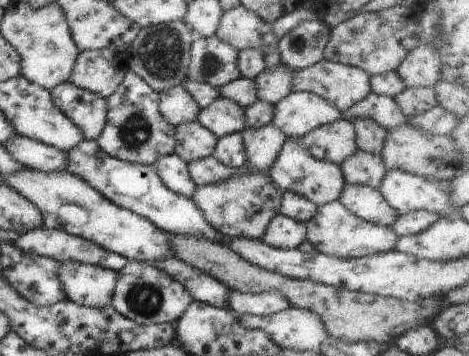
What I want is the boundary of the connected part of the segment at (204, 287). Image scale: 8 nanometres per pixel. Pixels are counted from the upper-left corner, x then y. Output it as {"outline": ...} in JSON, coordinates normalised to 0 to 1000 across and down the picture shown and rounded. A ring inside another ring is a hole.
{"outline":[[[371,722],[354,725],[354,730],[328,730],[322,744],[354,764],[375,792],[388,795],[388,803],[418,846],[461,862],[486,862],[488,809],[454,775],[420,753],[409,753],[403,742]]]}

